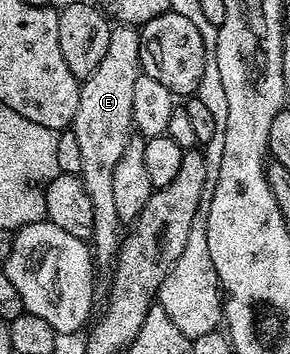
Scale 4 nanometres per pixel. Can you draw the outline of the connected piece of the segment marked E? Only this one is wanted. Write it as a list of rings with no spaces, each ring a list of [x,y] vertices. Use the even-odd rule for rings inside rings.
[[[121,24],[111,29],[108,48],[100,59],[100,65],[78,87],[80,100],[76,104],[76,116],[72,123],[76,144],[80,144],[80,177],[88,192],[88,200],[92,200],[94,227],[90,238],[96,278],[102,284],[109,283],[120,245],[120,223],[112,192],[112,172],[116,172],[116,163],[132,137],[132,91],[136,89],[136,80],[140,73],[138,31],[139,27]]]

